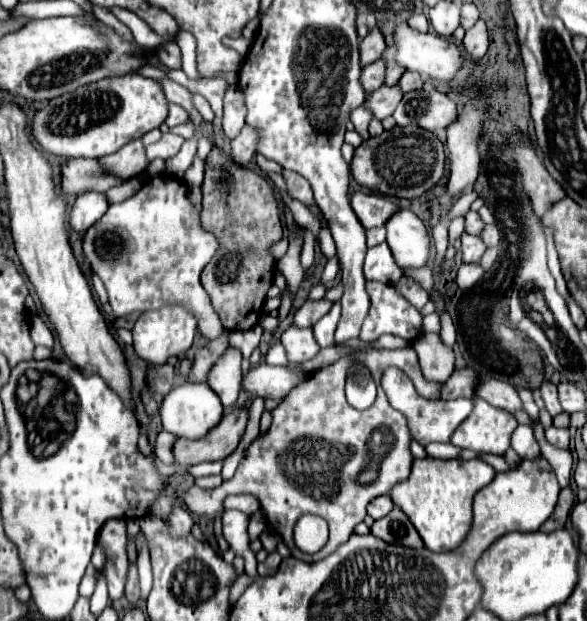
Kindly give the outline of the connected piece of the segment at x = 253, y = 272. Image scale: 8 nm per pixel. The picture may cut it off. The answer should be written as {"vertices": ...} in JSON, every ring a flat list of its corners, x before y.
{"vertices":[[212,148,204,162,200,220,220,244,212,262,204,266,200,282,224,328,250,330,262,316,262,304,274,280,274,258,268,250,284,236,274,190,258,172,232,162,222,148]]}

